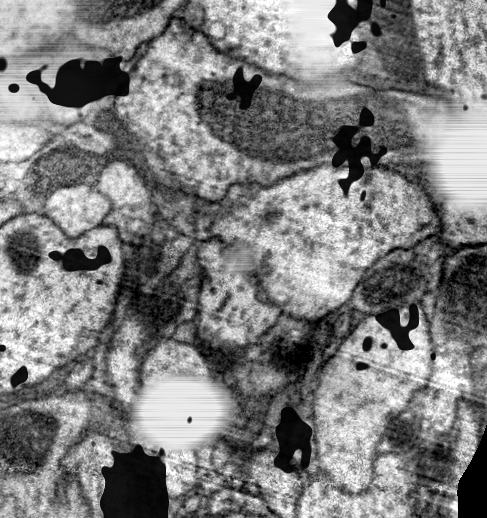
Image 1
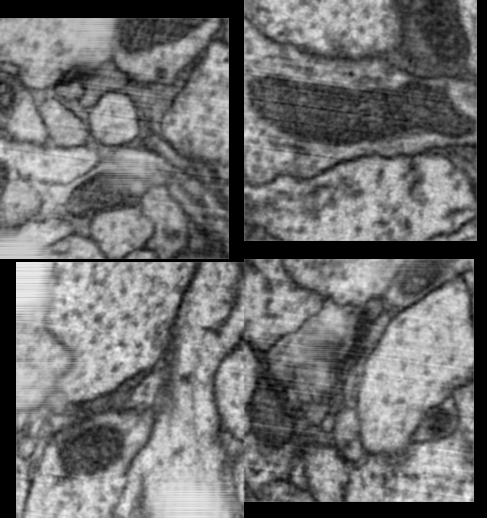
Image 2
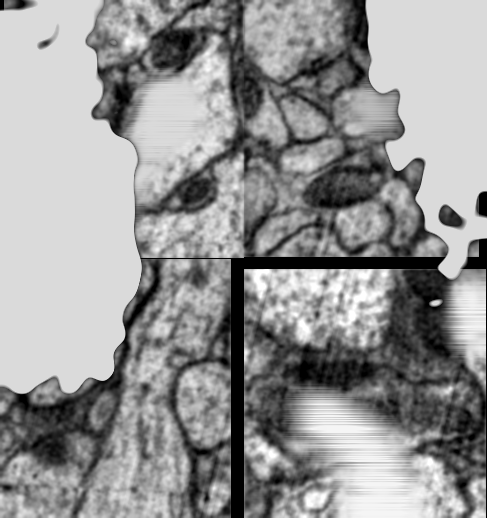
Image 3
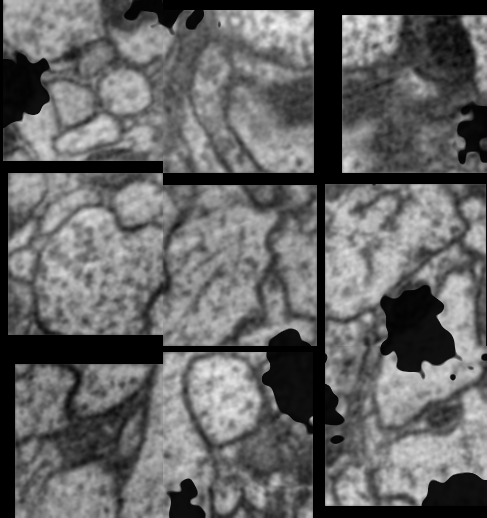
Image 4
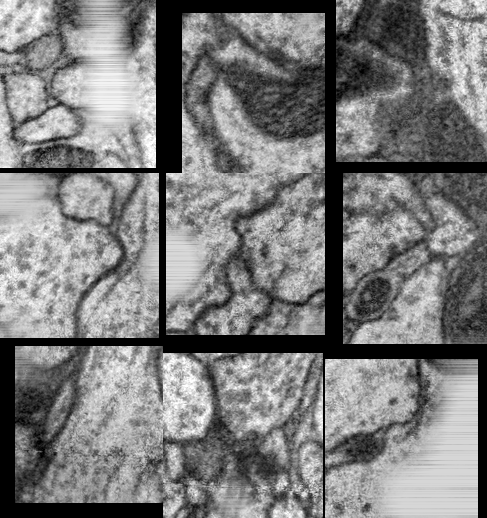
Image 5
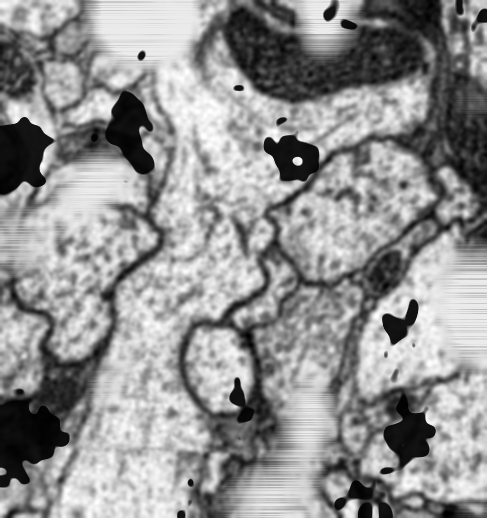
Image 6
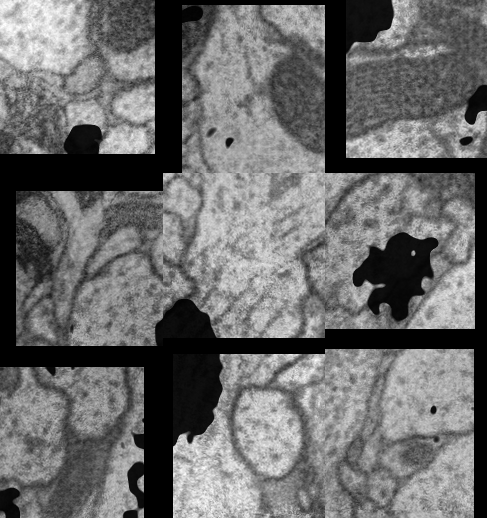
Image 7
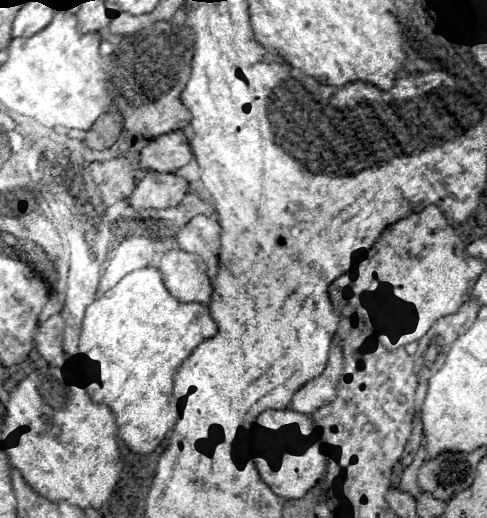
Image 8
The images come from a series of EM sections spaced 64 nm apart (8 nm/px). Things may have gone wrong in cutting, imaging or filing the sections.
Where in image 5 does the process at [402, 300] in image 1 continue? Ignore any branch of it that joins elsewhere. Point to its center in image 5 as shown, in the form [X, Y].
[374, 295]

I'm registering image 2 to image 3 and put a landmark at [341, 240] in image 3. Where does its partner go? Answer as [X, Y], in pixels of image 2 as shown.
[103, 246]

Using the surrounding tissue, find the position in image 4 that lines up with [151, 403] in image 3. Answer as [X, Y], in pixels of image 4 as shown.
[163, 398]

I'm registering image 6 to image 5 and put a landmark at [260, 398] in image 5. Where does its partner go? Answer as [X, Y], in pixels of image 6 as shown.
[299, 364]

